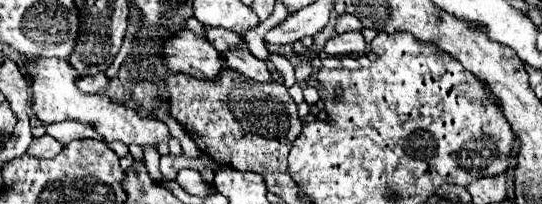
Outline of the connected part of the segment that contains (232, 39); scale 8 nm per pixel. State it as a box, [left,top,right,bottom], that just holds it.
[206,28,248,52]

